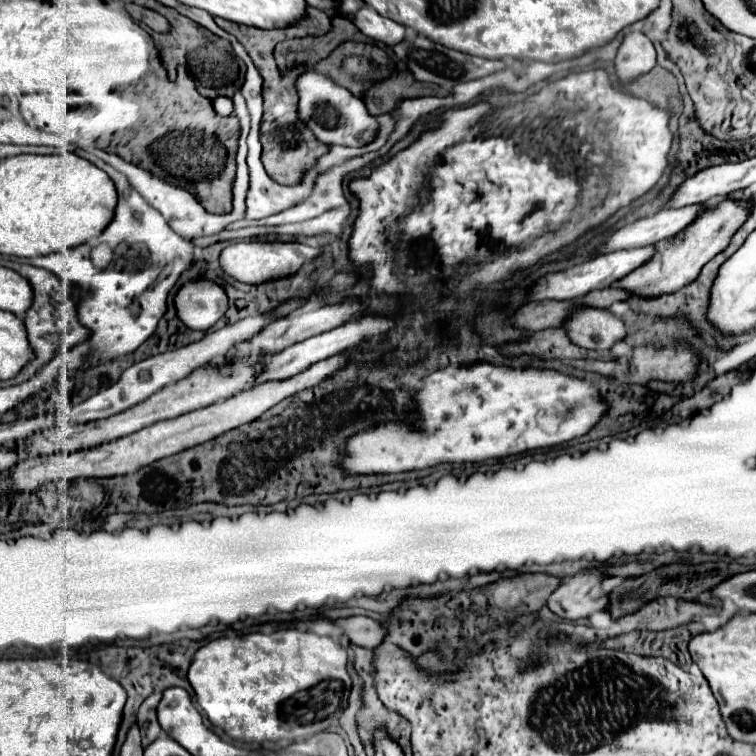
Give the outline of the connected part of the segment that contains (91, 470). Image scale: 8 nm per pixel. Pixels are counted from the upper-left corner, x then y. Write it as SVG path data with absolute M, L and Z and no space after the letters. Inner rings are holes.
M340 353L340 355L334 355L326 361L318 361L316 365L312 365L310 369L306 369L304 373L298 373L296 377L288 379L288 381L270 381L270 383L264 383L264 385L258 385L250 391L242 391L234 397L228 397L224 401L218 401L206 409L198 409L198 411L190 411L190 413L184 413L180 417L174 417L174 419L166 419L166 421L158 421L150 427L144 427L142 431L136 431L128 437L122 437L122 445L118 443L104 443L104 445L98 445L98 447L92 447L92 449L84 449L84 451L76 451L72 455L62 455L62 475L64 475L64 481L74 481L74 479L100 479L100 477L116 477L116 475L126 475L126 473L134 473L138 471L140 467L146 467L162 457L170 457L174 453L180 453L182 449L190 449L194 445L200 445L200 443L206 443L230 429L236 429L238 425L244 425L244 423L250 423L250 421L256 421L266 409L278 405L282 399L306 389L306 387L314 387L314 385L320 385L326 377L330 377L332 371L340 369L344 365L344 357L348 353Z

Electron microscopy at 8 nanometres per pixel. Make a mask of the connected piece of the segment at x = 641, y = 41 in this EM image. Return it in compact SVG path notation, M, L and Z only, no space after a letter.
M630 31L624 35L624 41L616 55L616 73L622 81L648 73L656 65L656 49L652 41L640 33Z

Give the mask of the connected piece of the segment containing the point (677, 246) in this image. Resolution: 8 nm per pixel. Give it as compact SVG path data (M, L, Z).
M724 199L718 205L712 205L710 209L700 213L698 219L690 227L686 227L682 233L678 233L676 237L670 237L666 241L658 241L656 255L646 265L634 269L624 279L616 281L612 287L630 289L638 297L656 297L662 293L674 293L674 291L682 289L684 285L692 283L698 277L700 269L714 255L718 255L720 251L724 251L728 247L734 231L740 229L740 225L746 221L748 211L750 211L750 205L738 207L732 199Z

